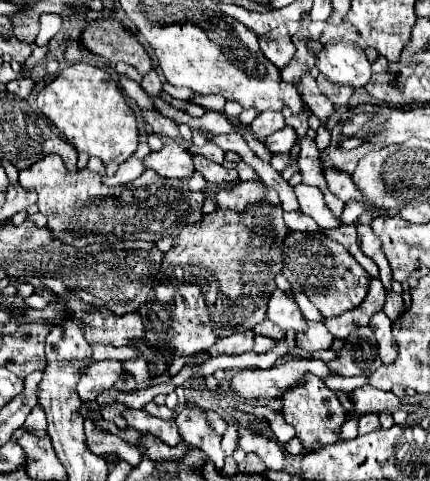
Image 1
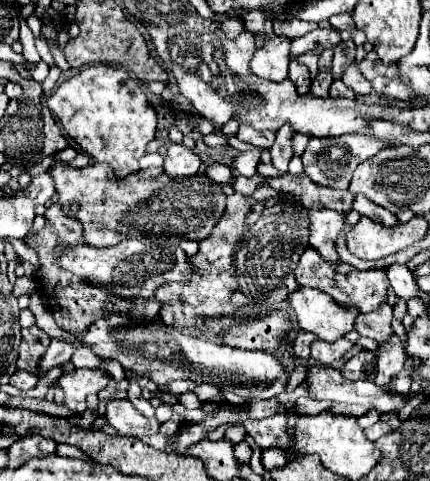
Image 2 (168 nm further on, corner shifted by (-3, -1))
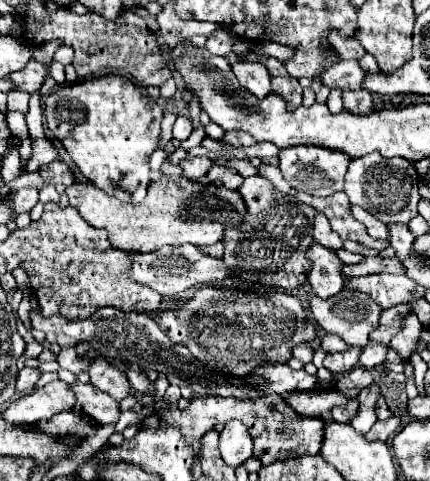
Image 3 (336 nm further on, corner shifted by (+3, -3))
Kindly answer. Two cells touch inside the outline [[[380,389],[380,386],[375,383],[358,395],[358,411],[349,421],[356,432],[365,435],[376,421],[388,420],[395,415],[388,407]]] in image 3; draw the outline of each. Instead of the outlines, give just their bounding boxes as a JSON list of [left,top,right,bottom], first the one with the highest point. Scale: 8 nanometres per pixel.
[[349,383,381,435],[375,394,395,420]]

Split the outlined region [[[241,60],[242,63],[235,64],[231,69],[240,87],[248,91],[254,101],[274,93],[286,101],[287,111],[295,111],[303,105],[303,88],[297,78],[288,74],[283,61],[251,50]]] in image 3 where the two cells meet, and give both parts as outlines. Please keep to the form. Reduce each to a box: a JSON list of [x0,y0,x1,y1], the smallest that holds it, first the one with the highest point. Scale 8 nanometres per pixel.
[[241,50,303,111],[232,63,271,100]]

